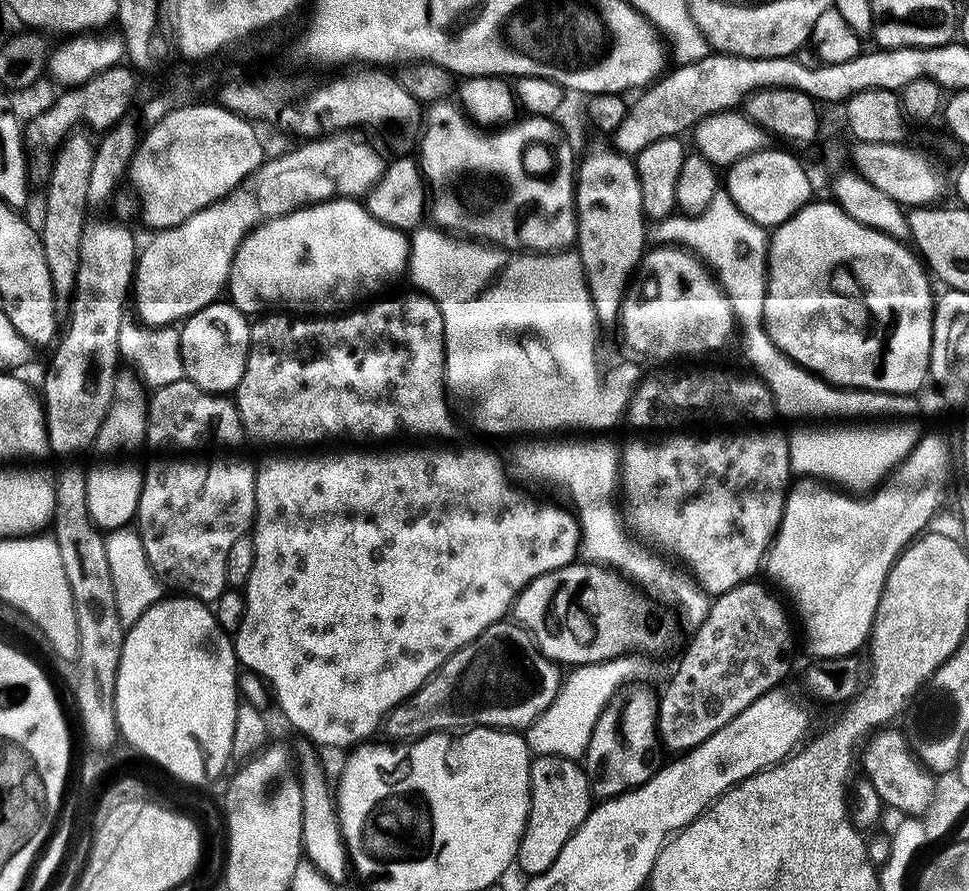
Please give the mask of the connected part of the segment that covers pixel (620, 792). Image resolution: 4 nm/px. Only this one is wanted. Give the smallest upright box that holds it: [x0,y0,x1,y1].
[582,682,660,801]

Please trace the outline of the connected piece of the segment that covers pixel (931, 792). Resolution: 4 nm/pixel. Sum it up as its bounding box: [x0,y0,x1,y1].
[862,730,937,818]

